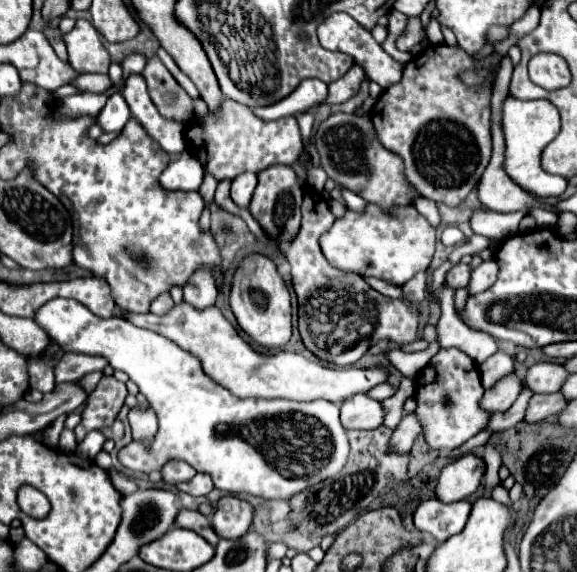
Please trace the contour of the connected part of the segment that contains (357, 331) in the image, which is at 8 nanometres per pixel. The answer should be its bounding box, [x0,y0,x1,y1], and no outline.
[286,189,420,367]

